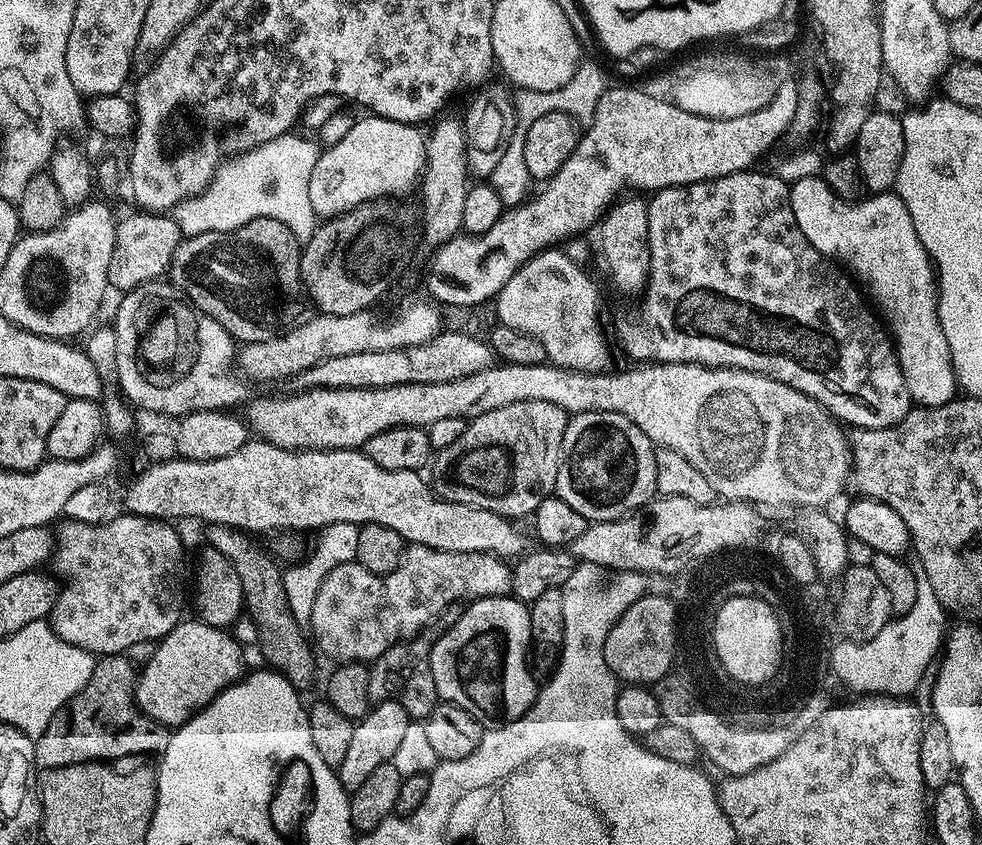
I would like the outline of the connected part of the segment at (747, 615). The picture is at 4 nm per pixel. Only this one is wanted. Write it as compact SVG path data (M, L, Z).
M738 594L729 595L725 604L717 610L717 616L712 626L710 644L721 666L726 670L730 670L739 680L763 682L770 675L775 675L782 664L784 640L781 632L780 616L777 609L774 610L768 605L770 603L767 599L760 599L755 594L736 595Z

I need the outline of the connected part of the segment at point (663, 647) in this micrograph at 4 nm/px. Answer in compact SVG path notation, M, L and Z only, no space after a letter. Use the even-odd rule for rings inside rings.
M668 594L652 595L641 596L629 608L619 613L616 623L606 637L606 666L617 681L643 685L663 677L674 667L678 656L678 639L672 634L677 618L676 605Z

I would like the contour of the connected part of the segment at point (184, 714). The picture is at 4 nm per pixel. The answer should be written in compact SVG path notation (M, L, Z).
M196 618L187 620L177 624L174 630L170 630L170 634L166 634L164 639L155 645L156 650L136 681L137 708L160 726L179 726L192 719L197 712L202 712L213 698L241 679L245 671L240 644L231 636L231 631L202 624Z

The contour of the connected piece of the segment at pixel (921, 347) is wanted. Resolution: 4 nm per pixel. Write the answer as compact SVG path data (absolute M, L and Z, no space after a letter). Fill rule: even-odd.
M823 175L798 178L790 184L790 210L794 210L794 222L798 222L798 230L806 234L814 250L818 250L823 256L835 258L845 269L854 273L855 279L865 289L868 287L872 291L871 299L874 304L876 299L877 304L875 307L882 316L884 311L883 319L890 329L896 354L900 357L900 369L906 378L906 386L913 401L926 408L937 408L939 404L953 399L958 392L956 371L952 368L952 354L946 342L946 334L942 332L938 311L938 273L931 256L914 230L914 222L902 198L891 191L872 194L867 198L869 200L864 200L861 204L851 204L844 200L848 198L835 192L824 181Z

